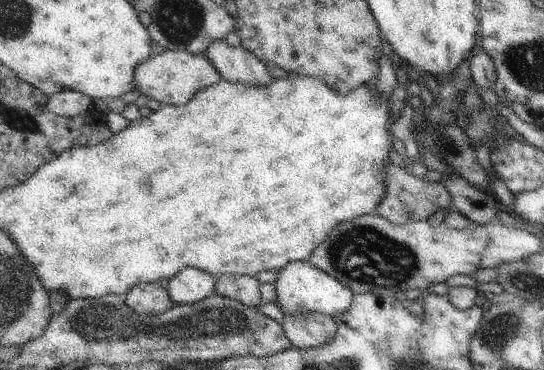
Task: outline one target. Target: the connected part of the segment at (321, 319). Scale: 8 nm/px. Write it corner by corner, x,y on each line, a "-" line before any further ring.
321,313
286,314
282,327
293,349
329,344
336,333
336,324
332,318

